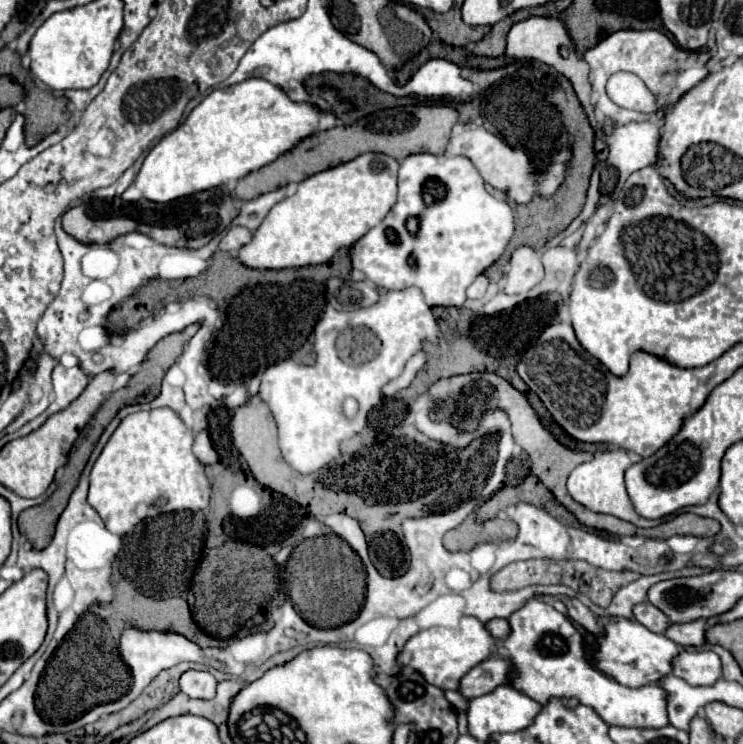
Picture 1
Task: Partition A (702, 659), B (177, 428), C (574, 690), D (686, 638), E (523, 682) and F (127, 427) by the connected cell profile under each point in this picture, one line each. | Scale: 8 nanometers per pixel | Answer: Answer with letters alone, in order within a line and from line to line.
A
B F
C E
D

